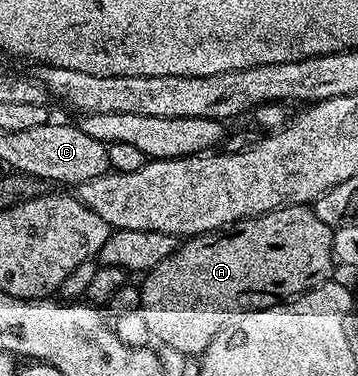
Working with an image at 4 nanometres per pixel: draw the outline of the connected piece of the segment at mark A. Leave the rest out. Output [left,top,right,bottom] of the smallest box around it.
[140,205,336,356]

